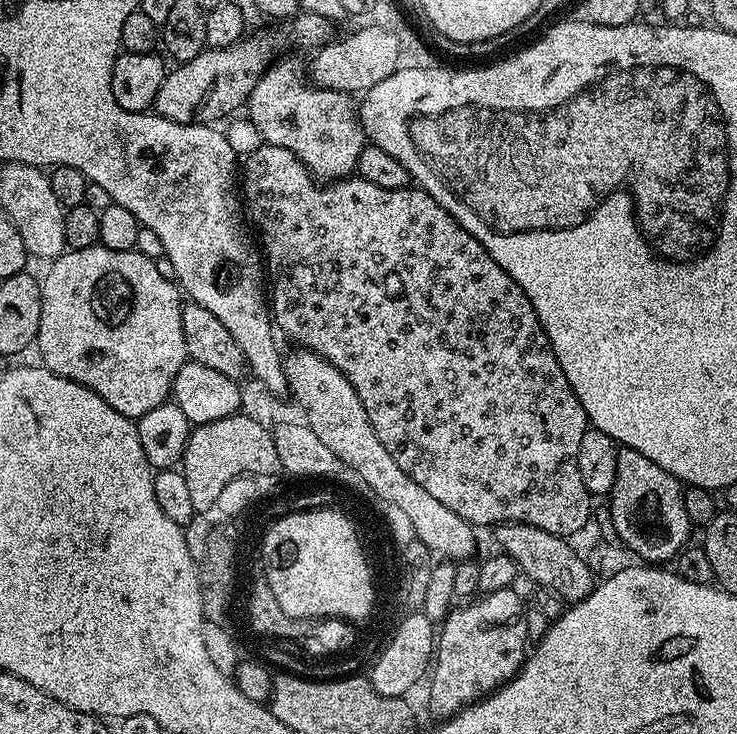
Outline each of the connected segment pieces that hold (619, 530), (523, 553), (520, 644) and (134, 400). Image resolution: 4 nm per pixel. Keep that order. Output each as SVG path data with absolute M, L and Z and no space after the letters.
M621 447L616 453L618 470L614 474L614 486L610 493L610 511L615 535L633 555L644 562L668 562L687 542L692 525L686 517L682 503L683 485L662 466L650 462L646 454Z
M516 521L497 525L494 532L500 544L499 549L514 558L525 577L528 576L532 581L538 582L537 585L551 590L567 603L573 604L580 601L588 596L595 587L594 572L570 549L565 537L550 534L549 531L540 530L536 526Z
M510 587L481 595L479 597L481 600L477 604L465 603L468 604L465 608L452 610L443 619L434 649L434 663L430 668L432 685L428 688L428 708L434 715L440 716L436 718L453 716L466 702L479 700L481 696L495 692L507 680L511 680L524 663L530 637L527 622L524 620L525 601L516 591L515 587Z
M103 246L65 250L47 268L40 285L42 314L35 342L43 367L94 390L124 416L139 418L146 410L165 403L178 370L188 359L182 334L184 304L177 281L162 278L156 261L140 252L115 252Z

